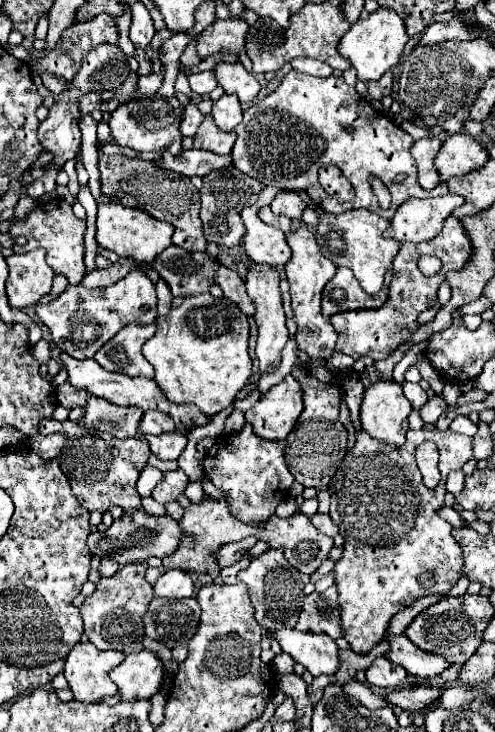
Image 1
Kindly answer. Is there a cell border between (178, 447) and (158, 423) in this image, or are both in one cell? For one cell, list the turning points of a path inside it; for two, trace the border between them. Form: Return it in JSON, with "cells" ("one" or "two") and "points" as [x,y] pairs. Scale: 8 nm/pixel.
{"cells":"two","points":[[141,435],[150,434],[153,436],[158,436],[168,434],[177,430]]}

